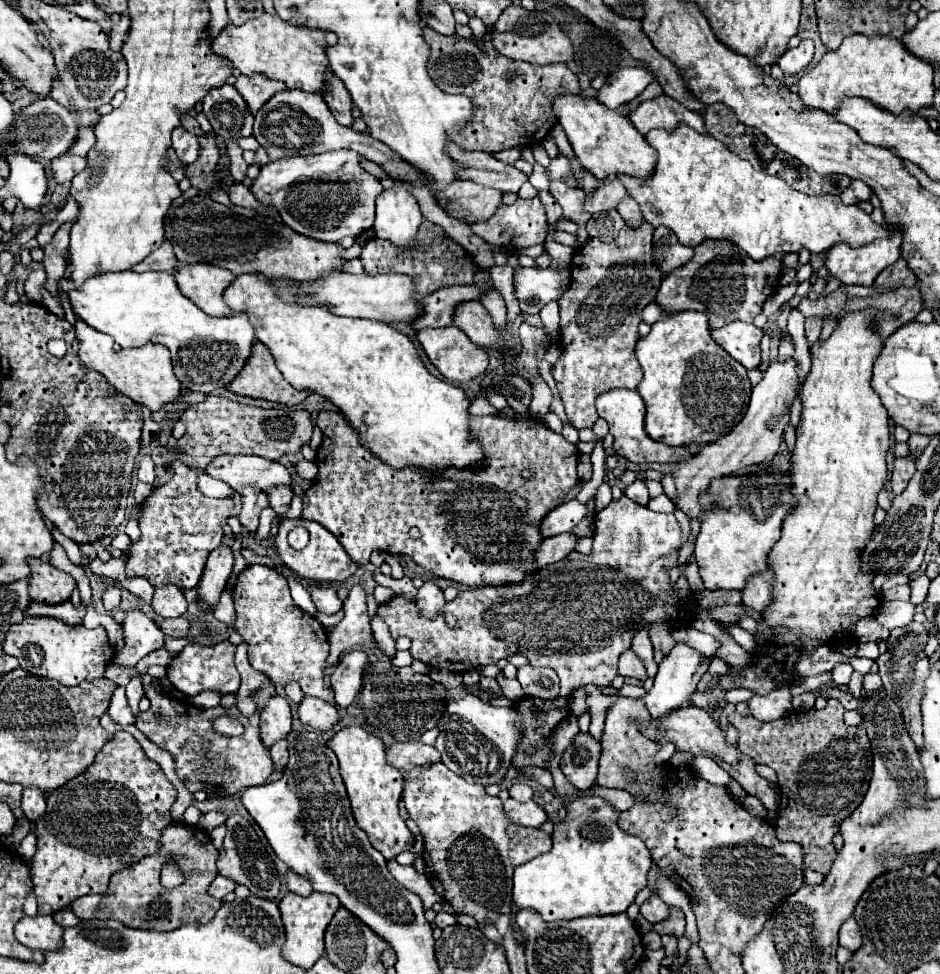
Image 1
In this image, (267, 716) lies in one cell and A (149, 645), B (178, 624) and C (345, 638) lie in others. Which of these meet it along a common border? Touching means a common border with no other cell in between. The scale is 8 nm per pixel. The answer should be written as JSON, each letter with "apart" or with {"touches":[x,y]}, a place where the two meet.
{"A":"apart","B":"apart","C":"apart"}

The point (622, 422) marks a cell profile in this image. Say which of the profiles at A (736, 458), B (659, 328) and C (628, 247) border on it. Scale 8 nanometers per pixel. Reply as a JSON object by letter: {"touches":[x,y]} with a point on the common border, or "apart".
{"A":{"touches":[682,460]},"B":{"touches":[645,429]},"C":{"touches":[607,391]}}

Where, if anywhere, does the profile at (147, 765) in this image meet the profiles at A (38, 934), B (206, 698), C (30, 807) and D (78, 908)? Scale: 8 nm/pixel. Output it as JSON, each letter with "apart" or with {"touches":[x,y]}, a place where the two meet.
{"A":{"touches":[45,914]},"B":"apart","C":{"touches":[44,810]},"D":{"touches":[124,868]}}

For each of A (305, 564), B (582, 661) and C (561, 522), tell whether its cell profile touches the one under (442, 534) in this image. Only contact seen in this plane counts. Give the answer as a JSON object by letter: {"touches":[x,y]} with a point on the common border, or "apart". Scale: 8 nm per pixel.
{"A":{"touches":[334,535]},"B":{"touches":[502,584]},"C":{"touches":[544,518]}}

